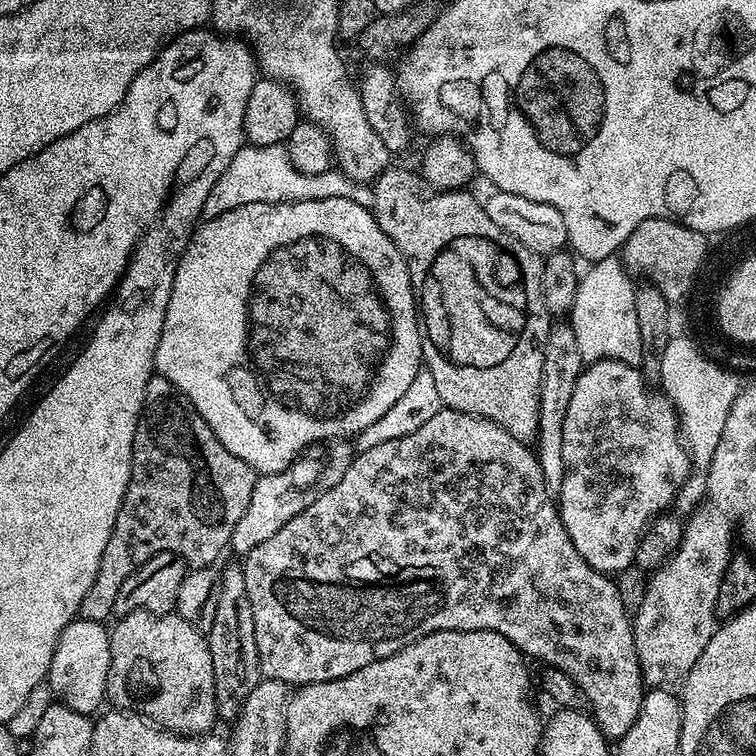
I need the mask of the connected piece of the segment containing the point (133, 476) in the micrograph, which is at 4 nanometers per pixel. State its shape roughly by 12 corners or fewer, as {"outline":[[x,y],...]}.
{"outline":[[166,377],[79,619],[163,552],[213,567],[258,473]]}

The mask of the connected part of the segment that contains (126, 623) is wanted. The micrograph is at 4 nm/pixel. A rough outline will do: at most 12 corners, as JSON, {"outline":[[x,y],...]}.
{"outline":[[175,614],[110,628],[107,703],[177,736],[218,724],[205,633]]}

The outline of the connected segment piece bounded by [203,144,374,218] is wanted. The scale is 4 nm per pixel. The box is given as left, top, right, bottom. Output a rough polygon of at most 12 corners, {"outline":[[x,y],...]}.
{"outline":[[284,144],[234,154],[203,215],[250,202],[346,198],[372,209],[371,183],[304,174]]}

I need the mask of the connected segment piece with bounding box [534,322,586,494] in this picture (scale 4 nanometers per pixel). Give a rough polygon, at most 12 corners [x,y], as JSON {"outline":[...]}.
{"outline":[[568,322],[544,347],[536,461],[559,494],[562,422],[586,363]]}

